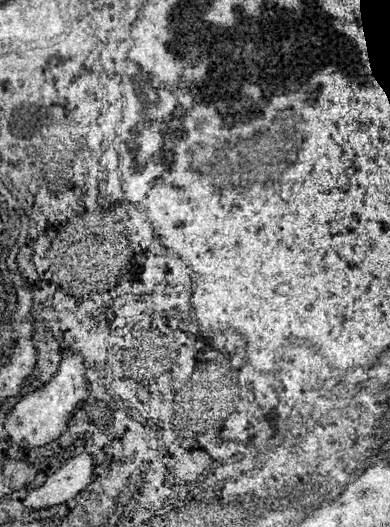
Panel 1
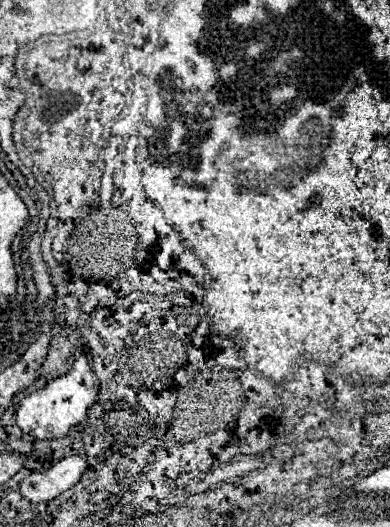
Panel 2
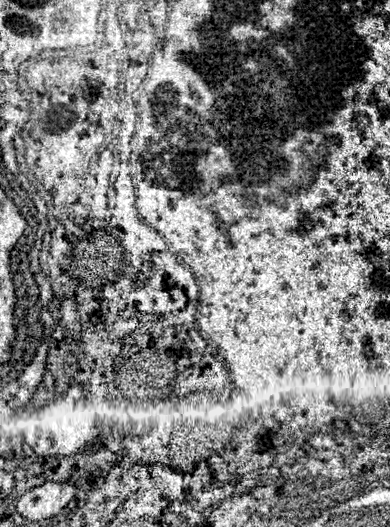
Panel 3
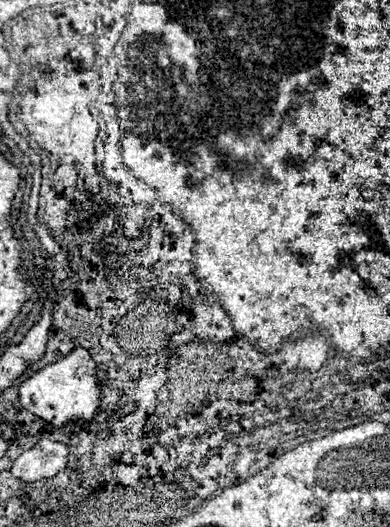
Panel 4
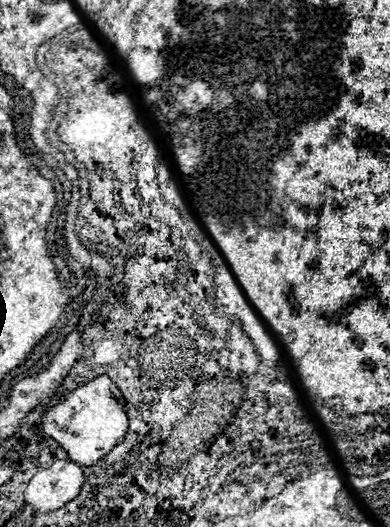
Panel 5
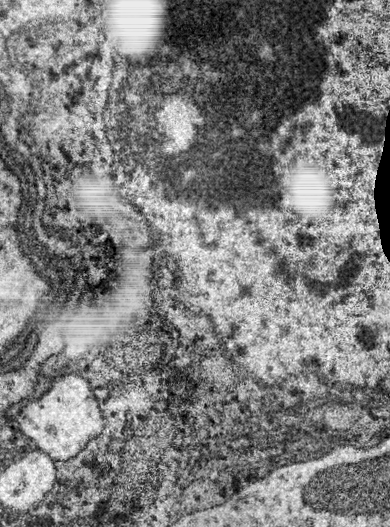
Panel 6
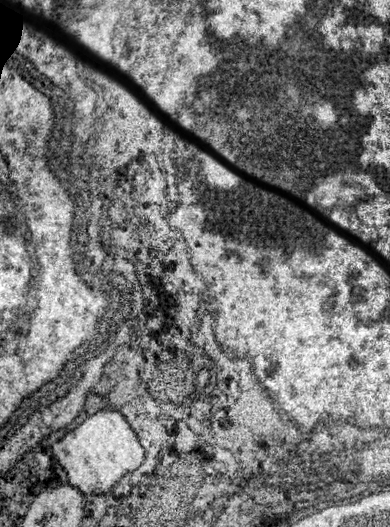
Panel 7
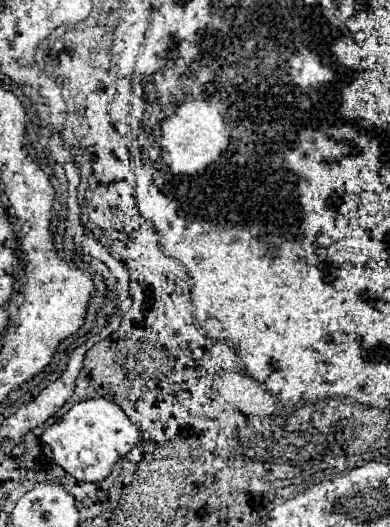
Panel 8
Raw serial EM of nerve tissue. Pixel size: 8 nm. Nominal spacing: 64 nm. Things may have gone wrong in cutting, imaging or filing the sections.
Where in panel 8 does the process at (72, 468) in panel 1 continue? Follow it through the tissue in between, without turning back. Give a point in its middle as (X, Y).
(47, 513)

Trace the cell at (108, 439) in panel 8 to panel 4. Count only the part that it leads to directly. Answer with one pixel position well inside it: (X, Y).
(66, 393)

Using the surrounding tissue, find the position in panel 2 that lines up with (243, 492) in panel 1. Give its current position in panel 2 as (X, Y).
(242, 494)

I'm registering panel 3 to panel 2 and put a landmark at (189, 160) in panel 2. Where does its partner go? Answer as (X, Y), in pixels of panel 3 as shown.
(184, 177)

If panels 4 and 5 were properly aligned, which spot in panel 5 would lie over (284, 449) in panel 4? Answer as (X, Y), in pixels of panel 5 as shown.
(304, 478)

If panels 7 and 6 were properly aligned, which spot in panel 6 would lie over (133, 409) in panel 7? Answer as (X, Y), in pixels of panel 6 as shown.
(97, 378)

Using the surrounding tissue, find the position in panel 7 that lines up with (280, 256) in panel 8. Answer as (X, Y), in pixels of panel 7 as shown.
(305, 277)

